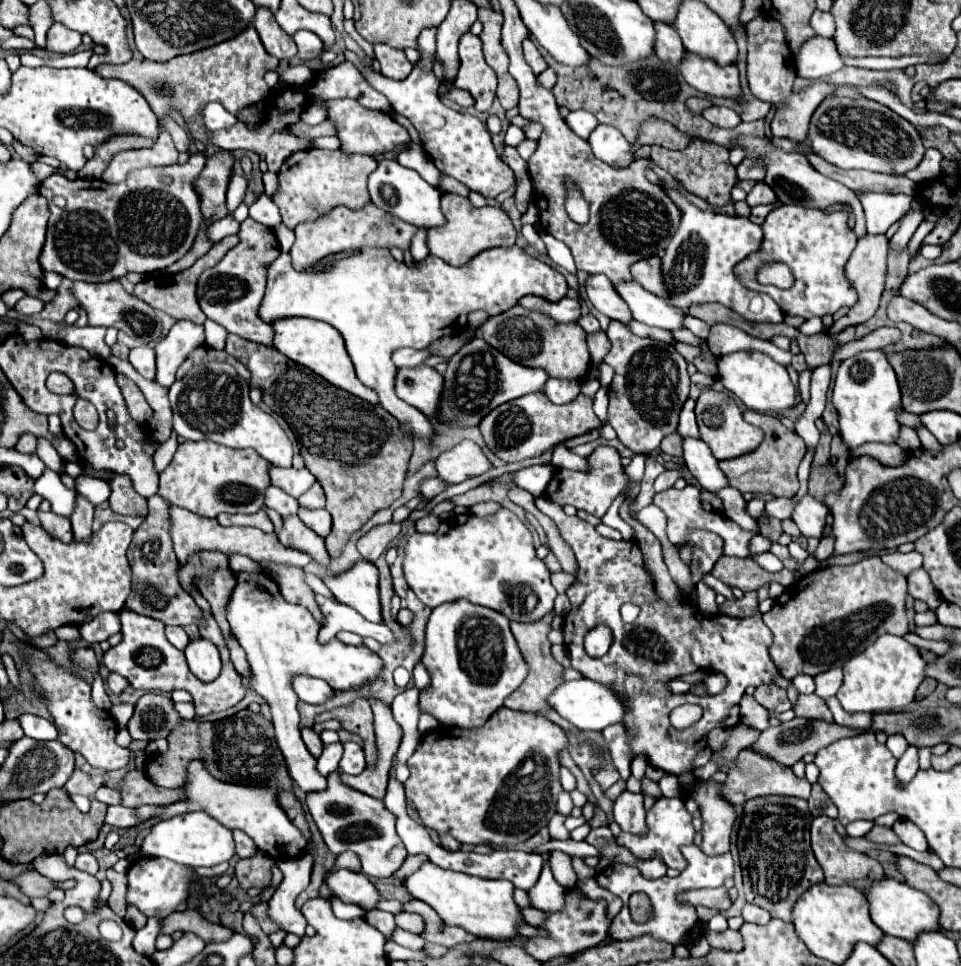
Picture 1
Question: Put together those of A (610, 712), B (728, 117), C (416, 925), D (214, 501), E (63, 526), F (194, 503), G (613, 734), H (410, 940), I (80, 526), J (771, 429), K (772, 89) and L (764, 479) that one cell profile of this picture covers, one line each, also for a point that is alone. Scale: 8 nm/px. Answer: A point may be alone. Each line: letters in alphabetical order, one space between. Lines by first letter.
A
B
C
D F
E
G
H
I
J L
K

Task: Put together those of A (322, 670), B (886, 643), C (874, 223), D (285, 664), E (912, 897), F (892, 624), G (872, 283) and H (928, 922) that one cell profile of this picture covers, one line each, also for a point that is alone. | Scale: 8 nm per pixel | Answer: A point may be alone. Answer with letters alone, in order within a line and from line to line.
A D
B
C
E H
F
G

